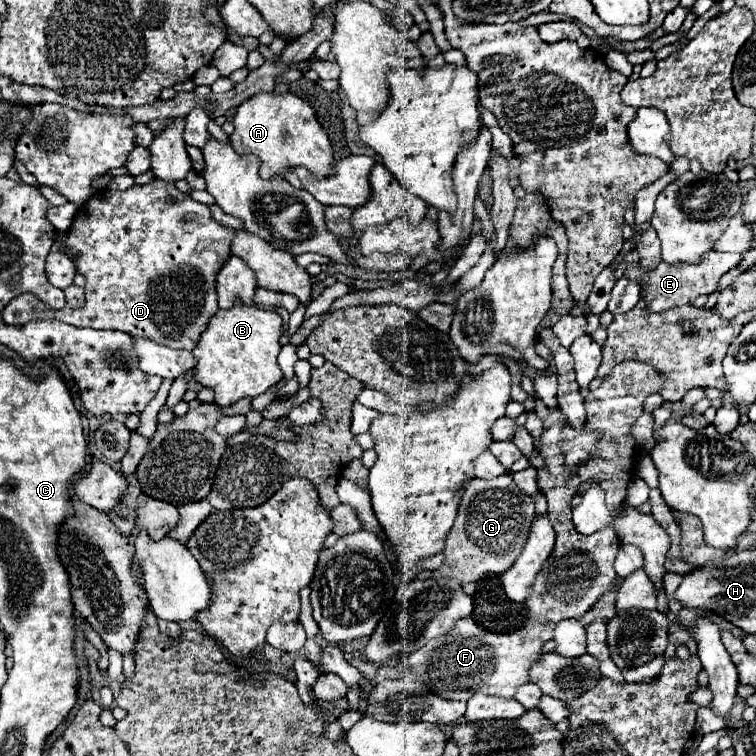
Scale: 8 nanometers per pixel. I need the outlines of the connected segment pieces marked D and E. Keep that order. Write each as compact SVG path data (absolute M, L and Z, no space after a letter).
M151 180L149 184L145 186L131 186L129 190L125 192L115 192L115 190L99 190L97 192L99 196L91 196L83 206L79 206L75 218L73 218L73 224L69 228L69 234L67 234L67 246L69 250L73 252L79 252L77 258L75 258L75 266L77 266L77 272L81 272L85 276L85 306L81 308L63 308L63 310L51 310L51 308L45 308L43 302L33 302L33 297L37 297L31 293L25 293L23 296L17 296L15 300L11 300L5 310L3 310L3 320L5 324L15 324L15 326L23 326L31 320L61 320L61 322L67 322L67 324L73 324L76 327L89 327L99 328L99 330L105 330L105 328L111 328L111 330L121 330L121 332L127 332L131 336L149 336L153 340L157 340L159 344L165 344L169 348L185 348L185 350L193 350L193 346L197 344L201 332L205 330L209 318L213 316L213 312L217 312L219 308L215 306L215 274L217 270L223 266L223 262L227 260L229 256L229 244L233 240L233 230L227 228L227 226L221 226L217 224L213 218L211 218L211 212L209 212L209 206L201 204L201 202L195 202L189 194L183 194L175 188L175 184L163 184L163 180Z
M711 250L711 252L703 254L703 260L699 264L667 264L667 262L661 262L651 270L643 268L641 262L631 262L631 264L627 264L623 276L641 286L641 298L645 298L649 312L663 312L663 310L675 308L675 306L689 304L701 294L711 294L715 290L719 278L725 272L729 272L731 268L735 268L743 260L743 256L745 256L745 252L723 254L723 252Z

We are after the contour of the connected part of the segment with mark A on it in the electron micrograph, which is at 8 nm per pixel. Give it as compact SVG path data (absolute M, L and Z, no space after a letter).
M259 92L259 96L247 98L237 106L233 126L235 130L229 140L235 152L239 152L241 156L259 156L261 178L273 178L283 174L287 168L297 166L309 168L315 176L329 176L333 172L333 150L325 130L315 116L315 110L307 106L303 98L291 92Z

